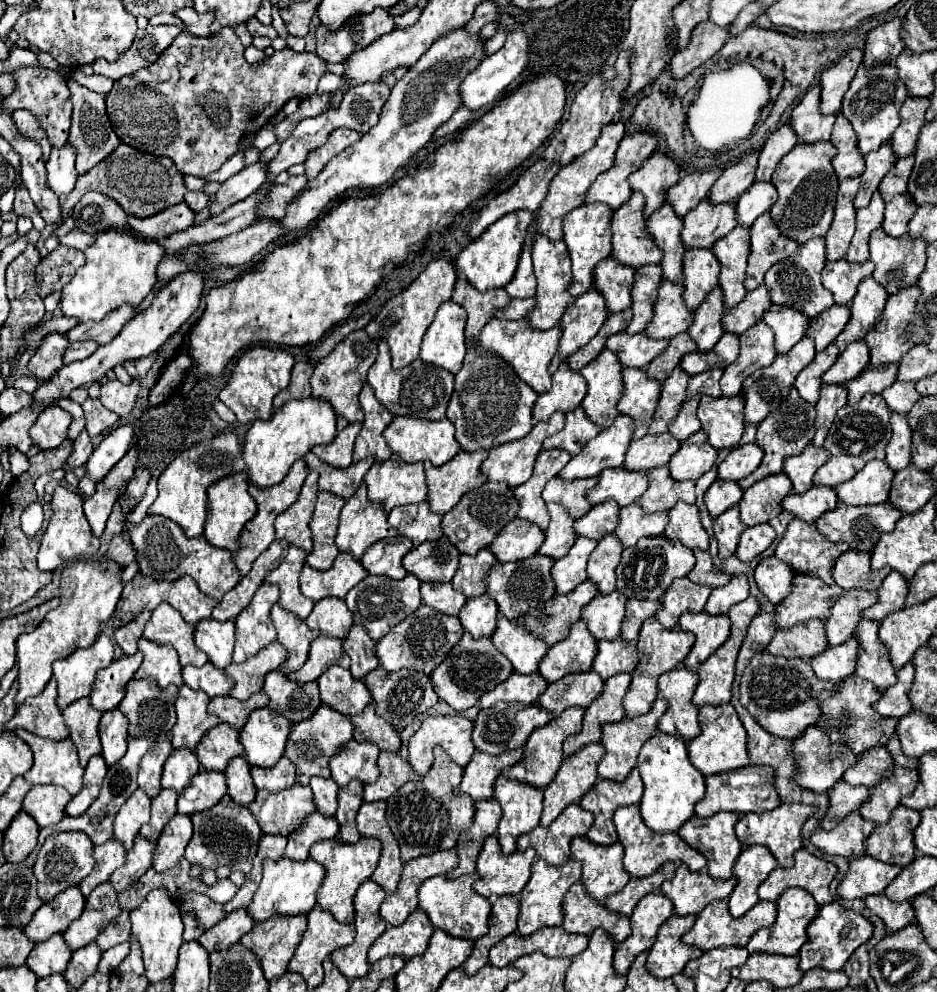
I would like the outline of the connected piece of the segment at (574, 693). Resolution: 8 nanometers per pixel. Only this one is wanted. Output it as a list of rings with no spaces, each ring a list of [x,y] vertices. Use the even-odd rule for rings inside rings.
[[[592,671],[566,675],[548,685],[548,689],[538,697],[538,703],[554,717],[568,707],[586,709],[596,699],[596,695],[600,695],[602,685],[602,679]]]

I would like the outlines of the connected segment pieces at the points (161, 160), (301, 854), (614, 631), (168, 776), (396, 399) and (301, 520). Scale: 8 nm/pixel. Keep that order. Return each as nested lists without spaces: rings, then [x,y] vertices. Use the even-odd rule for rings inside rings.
[[[120,143],[104,161],[100,161],[96,167],[92,167],[88,173],[80,175],[76,181],[76,187],[60,195],[60,209],[62,209],[62,219],[66,219],[74,205],[86,195],[86,191],[98,191],[102,195],[112,197],[114,201],[120,203],[120,207],[134,217],[152,217],[160,211],[164,211],[170,205],[176,205],[184,199],[184,193],[188,191],[184,185],[184,175],[182,173],[172,173],[172,161],[166,157],[156,157],[150,153],[140,153],[134,147]]]
[[[310,813],[304,823],[288,835],[288,845],[284,851],[284,857],[294,861],[308,859],[308,851],[314,843],[326,841],[336,837],[336,819],[334,817],[322,817],[320,813]]]
[[[614,591],[610,595],[596,595],[584,609],[582,619],[588,627],[588,631],[600,641],[600,639],[616,639],[620,635],[620,623],[624,619],[624,605],[626,597],[620,591]]]
[[[174,749],[164,765],[162,787],[182,793],[198,771],[200,771],[200,763],[196,761],[196,755],[192,751]]]
[[[378,343],[378,359],[368,371],[368,385],[372,387],[376,399],[394,415],[394,417],[420,417],[420,419],[444,419],[446,417],[446,407],[450,401],[450,395],[454,391],[454,375],[424,363],[416,359],[408,367],[394,371],[390,367],[390,357],[388,357],[388,347],[384,343]]]
[[[310,471],[302,491],[284,513],[276,517],[276,539],[288,541],[288,545],[296,545],[302,551],[312,551],[312,535],[308,529],[308,521],[312,517],[312,509],[318,495],[318,473]]]

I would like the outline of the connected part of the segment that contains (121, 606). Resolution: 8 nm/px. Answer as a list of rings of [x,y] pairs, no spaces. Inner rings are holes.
[[[136,575],[136,577],[124,587],[124,591],[122,591],[122,595],[120,595],[120,601],[118,601],[118,607],[116,607],[116,613],[114,613],[112,621],[110,621],[110,625],[112,625],[114,629],[118,629],[118,627],[126,625],[128,621],[132,621],[142,609],[150,609],[150,611],[152,611],[156,605],[162,602],[167,602],[172,605],[174,609],[178,609],[178,611],[182,613],[184,621],[190,623],[190,625],[196,625],[196,623],[202,621],[202,619],[210,619],[212,609],[218,605],[218,601],[212,599],[212,597],[208,597],[208,595],[204,595],[204,593],[194,585],[194,579],[190,579],[190,577],[180,577],[180,579],[176,579],[174,583],[168,583],[168,581],[154,581],[154,579],[150,579],[150,577]]]

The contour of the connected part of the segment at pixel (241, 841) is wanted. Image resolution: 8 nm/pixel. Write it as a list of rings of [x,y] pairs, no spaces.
[[[224,795],[218,805],[214,805],[208,811],[192,815],[190,819],[194,825],[194,835],[186,847],[186,859],[190,863],[198,863],[204,869],[212,871],[216,871],[222,865],[242,873],[248,873],[252,869],[252,859],[258,851],[258,841],[262,837],[262,831],[248,807],[240,807],[228,795]]]

